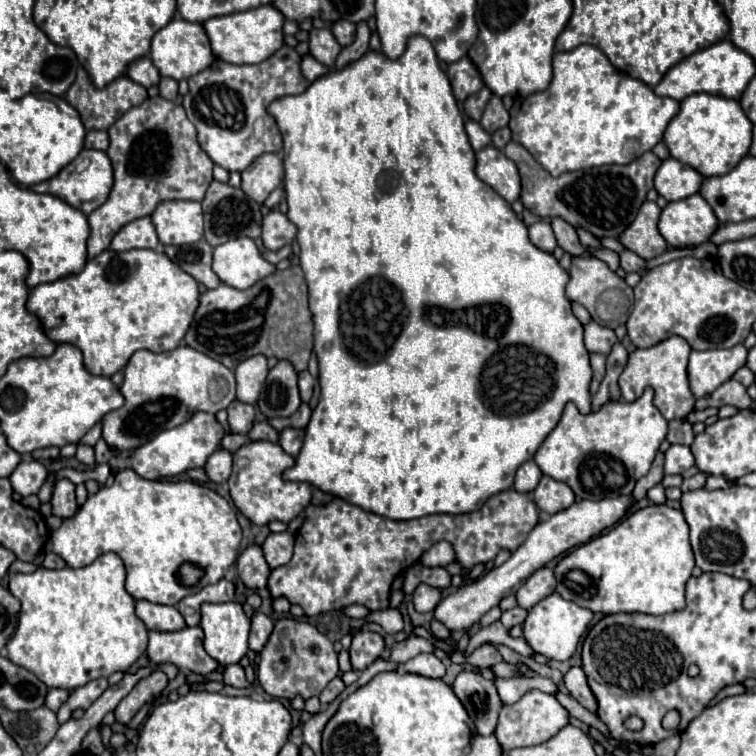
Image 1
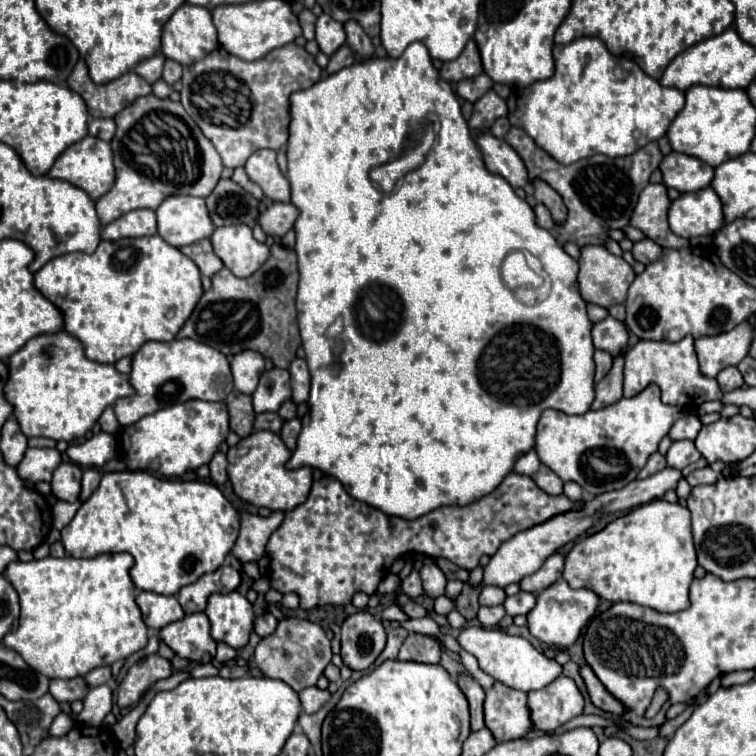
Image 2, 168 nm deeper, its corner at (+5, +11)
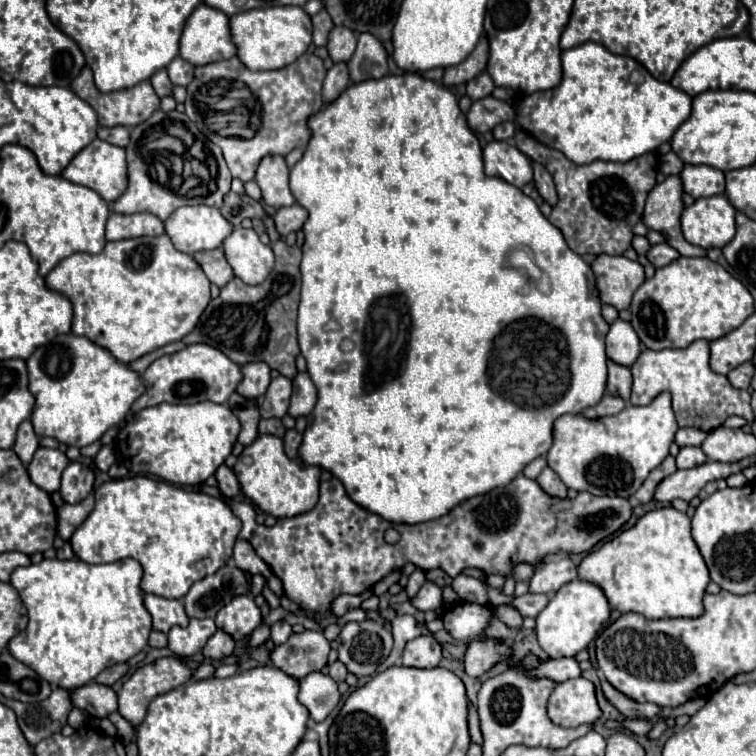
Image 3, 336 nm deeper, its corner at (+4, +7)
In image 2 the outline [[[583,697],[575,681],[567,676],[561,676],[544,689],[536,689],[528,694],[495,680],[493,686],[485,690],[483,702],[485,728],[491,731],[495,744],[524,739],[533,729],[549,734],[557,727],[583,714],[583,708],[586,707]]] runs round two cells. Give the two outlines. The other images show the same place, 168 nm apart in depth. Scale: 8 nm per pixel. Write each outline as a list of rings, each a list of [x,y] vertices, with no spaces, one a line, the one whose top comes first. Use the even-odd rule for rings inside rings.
[[[561,676],[544,689],[528,693],[528,706],[534,729],[549,734],[564,723],[582,715],[586,707],[579,687],[573,679]]]
[[[495,680],[493,686],[485,690],[483,709],[485,728],[491,731],[493,738],[495,738],[495,744],[524,739],[534,729],[528,706],[527,692],[512,689],[505,684],[501,684],[501,681]]]

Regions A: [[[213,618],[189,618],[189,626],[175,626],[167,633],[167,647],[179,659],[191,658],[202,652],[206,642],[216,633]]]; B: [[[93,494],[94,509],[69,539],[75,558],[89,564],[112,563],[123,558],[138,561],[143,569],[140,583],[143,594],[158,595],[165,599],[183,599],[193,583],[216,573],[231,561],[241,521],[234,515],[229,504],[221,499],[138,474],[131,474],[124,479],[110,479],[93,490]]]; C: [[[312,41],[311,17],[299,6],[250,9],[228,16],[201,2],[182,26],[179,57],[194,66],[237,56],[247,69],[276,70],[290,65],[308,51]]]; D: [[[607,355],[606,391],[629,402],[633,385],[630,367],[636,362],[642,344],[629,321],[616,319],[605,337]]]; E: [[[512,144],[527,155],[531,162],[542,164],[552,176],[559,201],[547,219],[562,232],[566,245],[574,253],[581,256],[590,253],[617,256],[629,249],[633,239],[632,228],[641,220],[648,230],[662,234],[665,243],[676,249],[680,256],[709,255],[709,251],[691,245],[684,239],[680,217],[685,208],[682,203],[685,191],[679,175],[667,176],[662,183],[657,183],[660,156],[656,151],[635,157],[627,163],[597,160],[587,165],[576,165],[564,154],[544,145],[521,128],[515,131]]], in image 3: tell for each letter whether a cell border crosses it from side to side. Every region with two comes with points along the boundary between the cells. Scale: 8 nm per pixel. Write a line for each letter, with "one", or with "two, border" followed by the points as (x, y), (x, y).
A: one
B: one
C: two, border (229, 16), (230, 40), (235, 47), (236, 55)
D: two, border (607, 360), (613, 360), (629, 368)
E: two, border (657, 183), (645, 198), (641, 219)

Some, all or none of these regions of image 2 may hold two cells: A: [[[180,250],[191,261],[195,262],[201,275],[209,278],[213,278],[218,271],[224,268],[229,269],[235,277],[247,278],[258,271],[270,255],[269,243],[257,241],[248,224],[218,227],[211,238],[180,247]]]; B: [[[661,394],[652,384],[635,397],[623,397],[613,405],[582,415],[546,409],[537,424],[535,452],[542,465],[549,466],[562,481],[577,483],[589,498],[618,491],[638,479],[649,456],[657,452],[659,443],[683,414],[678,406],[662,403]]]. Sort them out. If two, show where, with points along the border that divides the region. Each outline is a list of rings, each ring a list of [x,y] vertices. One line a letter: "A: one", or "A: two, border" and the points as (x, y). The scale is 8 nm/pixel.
A: two, border (210, 238), (214, 253), (224, 267)
B: one

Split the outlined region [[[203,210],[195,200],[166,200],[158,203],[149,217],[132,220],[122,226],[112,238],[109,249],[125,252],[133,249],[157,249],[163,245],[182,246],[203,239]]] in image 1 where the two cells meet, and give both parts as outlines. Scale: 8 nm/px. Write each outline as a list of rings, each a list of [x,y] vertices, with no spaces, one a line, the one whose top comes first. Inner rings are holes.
[[[166,200],[149,216],[159,245],[182,246],[203,239],[203,210],[195,200]]]
[[[149,217],[138,218],[122,226],[112,238],[109,247],[114,252],[157,248],[160,248],[159,238]]]

